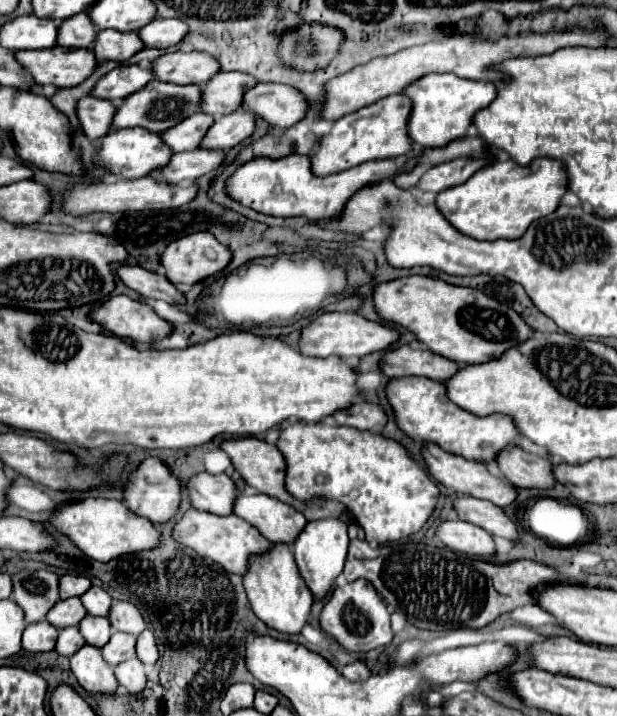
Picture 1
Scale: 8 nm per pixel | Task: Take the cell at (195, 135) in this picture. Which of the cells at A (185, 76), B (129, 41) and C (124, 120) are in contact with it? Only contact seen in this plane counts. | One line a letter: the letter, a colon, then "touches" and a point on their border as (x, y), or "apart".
A: apart
B: apart
C: touches (179, 122)

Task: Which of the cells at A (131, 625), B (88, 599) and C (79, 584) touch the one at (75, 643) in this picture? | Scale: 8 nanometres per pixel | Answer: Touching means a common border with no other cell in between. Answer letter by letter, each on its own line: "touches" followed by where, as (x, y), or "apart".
A: apart
B: apart
C: apart

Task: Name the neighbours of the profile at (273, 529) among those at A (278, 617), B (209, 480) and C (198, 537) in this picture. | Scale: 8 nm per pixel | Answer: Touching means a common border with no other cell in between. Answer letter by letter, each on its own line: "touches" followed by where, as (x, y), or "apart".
A: touches (282, 544)
B: touches (235, 501)
C: touches (254, 526)

